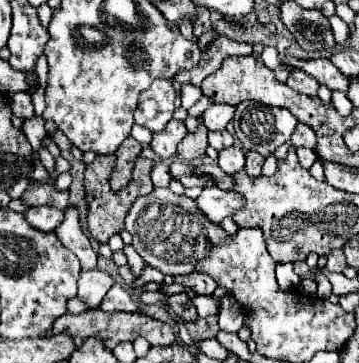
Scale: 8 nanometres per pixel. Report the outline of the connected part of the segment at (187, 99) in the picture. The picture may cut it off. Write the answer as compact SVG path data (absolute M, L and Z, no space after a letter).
M194 85L182 87L182 107L184 107L184 109L192 107L200 97L202 97L202 91L200 91L198 87L194 87Z

